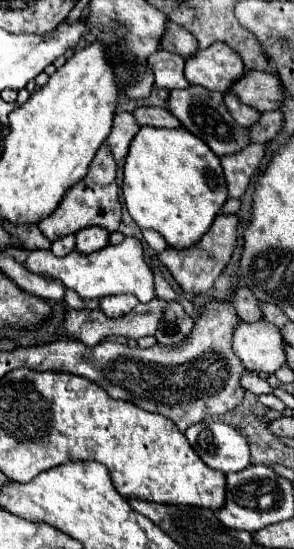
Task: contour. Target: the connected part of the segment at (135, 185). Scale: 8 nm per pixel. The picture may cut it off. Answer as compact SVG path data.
M143 126L127 152L125 166L123 166L123 198L125 206L133 218L133 222L143 230L151 228L159 232L169 246L173 248L187 248L193 246L211 226L215 216L219 214L221 206L227 200L227 188L225 188L225 178L223 170L219 164L219 158L191 132L185 128L155 128L155 126Z

